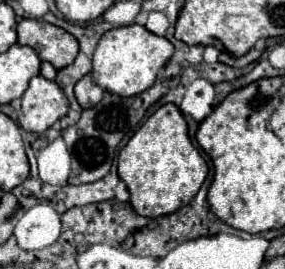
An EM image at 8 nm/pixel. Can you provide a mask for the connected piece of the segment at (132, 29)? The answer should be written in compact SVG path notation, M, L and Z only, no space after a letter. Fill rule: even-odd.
M133 23L125 27L115 27L107 31L99 41L93 55L91 75L101 89L115 93L119 97L133 97L143 93L155 83L157 73L169 61L171 55L173 55L173 45L165 37L147 31L143 25Z

